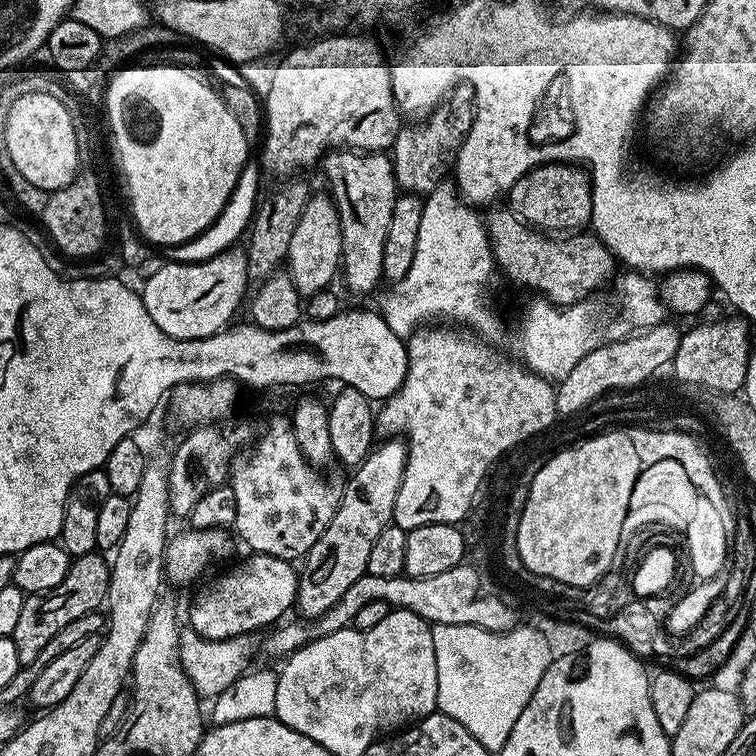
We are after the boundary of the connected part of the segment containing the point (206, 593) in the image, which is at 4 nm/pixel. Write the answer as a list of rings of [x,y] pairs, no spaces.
[[[255,553],[250,560],[242,563],[228,572],[220,575],[216,580],[208,583],[196,596],[190,608],[191,631],[194,631],[204,639],[222,640],[236,636],[254,634],[254,631],[277,623],[288,608],[295,605],[297,594],[297,582],[299,573],[295,565],[288,560],[274,558],[273,555]]]

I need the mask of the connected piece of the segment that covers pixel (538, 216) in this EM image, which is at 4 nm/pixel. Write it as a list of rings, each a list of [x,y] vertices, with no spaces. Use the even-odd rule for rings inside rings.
[[[543,164],[514,182],[507,194],[506,204],[509,211],[539,231],[556,234],[576,232],[585,229],[592,221],[592,183],[587,171],[579,165]]]

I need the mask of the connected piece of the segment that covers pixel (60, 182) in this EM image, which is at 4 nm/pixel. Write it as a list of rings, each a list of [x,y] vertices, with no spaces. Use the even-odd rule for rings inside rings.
[[[51,92],[22,94],[22,98],[10,106],[6,122],[6,150],[14,166],[18,166],[18,174],[34,182],[34,186],[42,186],[42,190],[50,194],[65,188],[82,168],[82,151],[75,137],[74,122],[66,106],[62,106]]]

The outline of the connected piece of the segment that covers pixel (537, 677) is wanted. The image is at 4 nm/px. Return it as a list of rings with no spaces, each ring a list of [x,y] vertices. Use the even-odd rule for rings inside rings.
[[[433,624],[432,637],[434,658],[438,662],[437,709],[454,718],[454,722],[462,722],[462,726],[486,746],[489,754],[499,754],[502,746],[506,746],[506,738],[510,738],[510,730],[514,730],[514,722],[518,722],[518,714],[526,710],[526,702],[530,702],[534,690],[538,690],[538,682],[542,682],[542,674],[546,674],[552,664],[549,643],[529,626],[517,626],[509,632],[491,632],[478,626]]]

